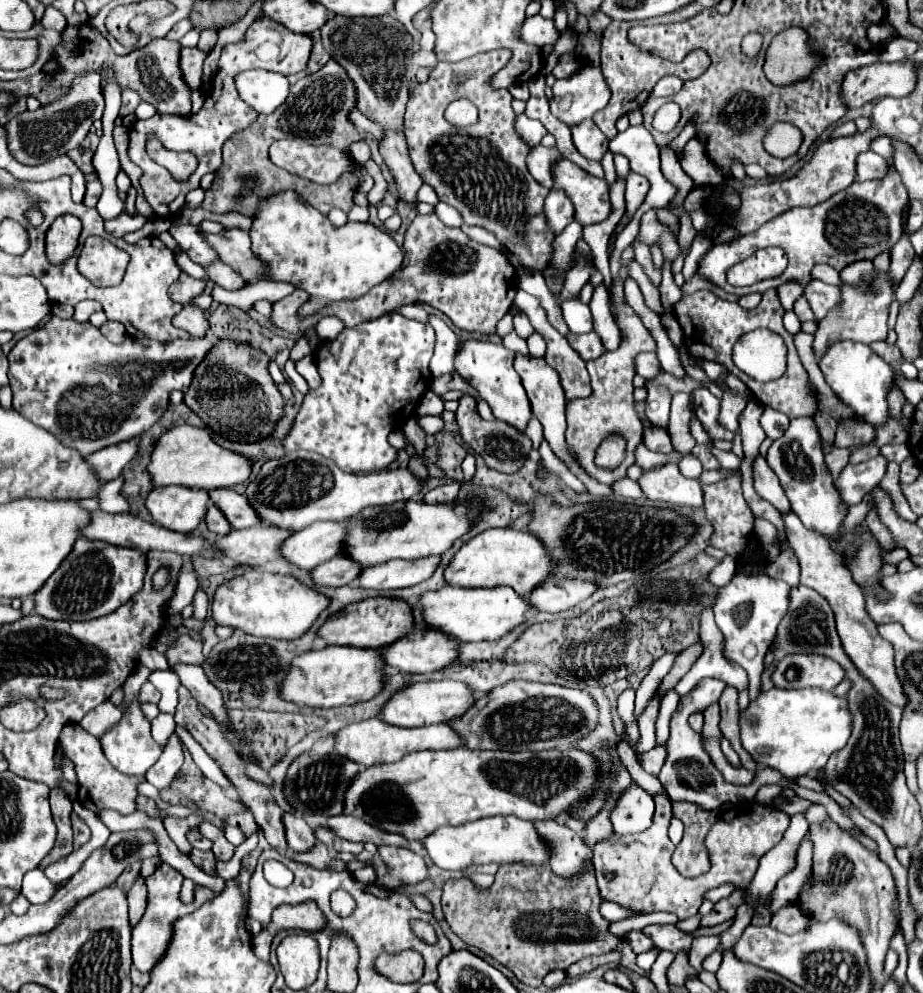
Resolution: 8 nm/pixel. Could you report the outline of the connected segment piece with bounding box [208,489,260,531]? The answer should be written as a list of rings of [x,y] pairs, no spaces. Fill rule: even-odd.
[[[212,489],[208,491],[210,501],[224,513],[231,525],[231,531],[240,531],[254,527],[258,521],[258,515],[254,509],[250,509],[250,503],[246,501],[244,495],[232,491],[232,489]]]

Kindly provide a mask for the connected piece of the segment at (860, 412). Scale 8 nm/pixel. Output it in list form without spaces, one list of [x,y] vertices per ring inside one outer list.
[[[840,341],[834,347],[826,351],[826,357],[820,361],[820,369],[824,373],[824,379],[832,387],[832,391],[848,405],[852,411],[870,425],[880,425],[886,421],[888,415],[888,393],[894,385],[894,373],[892,367],[878,357],[868,345],[852,343],[852,341]]]

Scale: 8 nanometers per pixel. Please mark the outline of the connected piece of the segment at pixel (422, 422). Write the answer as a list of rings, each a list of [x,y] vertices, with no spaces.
[[[416,415],[416,421],[418,421],[418,425],[420,425],[428,435],[434,435],[434,433],[438,433],[438,431],[444,427],[442,417],[422,417],[422,415]]]

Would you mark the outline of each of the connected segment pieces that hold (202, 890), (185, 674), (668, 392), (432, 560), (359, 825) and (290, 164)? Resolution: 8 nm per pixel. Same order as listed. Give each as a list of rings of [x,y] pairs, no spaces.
[[[160,863],[160,867],[150,877],[146,877],[146,885],[148,885],[148,907],[146,907],[146,913],[144,913],[142,921],[132,929],[132,959],[134,959],[134,967],[138,971],[146,971],[148,973],[158,963],[158,957],[162,957],[162,949],[166,949],[166,941],[170,939],[170,925],[178,917],[193,913],[205,902],[215,897],[213,891],[209,888],[199,886],[195,890],[192,904],[182,905],[180,903],[180,887],[182,887],[182,881],[184,881],[182,873],[178,873],[168,863]]]
[[[176,663],[170,671],[174,671],[180,677],[180,685],[184,685],[200,705],[204,705],[206,709],[210,709],[210,713],[216,717],[216,721],[226,723],[226,707],[222,703],[222,695],[206,679],[202,667]]]
[[[660,371],[654,379],[646,381],[646,417],[658,427],[668,425],[668,411],[672,403],[672,395],[676,391],[696,391],[700,389],[702,383],[686,375],[686,379],[678,379],[668,371]]]
[[[438,555],[414,561],[404,561],[404,559],[384,561],[362,569],[358,575],[358,585],[362,589],[376,589],[376,591],[412,587],[428,579],[438,567],[438,563],[440,563]]]
[[[334,815],[326,821],[326,827],[332,829],[338,837],[342,837],[346,841],[360,841],[360,843],[372,841],[374,845],[384,845],[386,843],[386,845],[408,847],[408,841],[404,837],[398,837],[394,833],[386,833],[382,829],[366,825],[362,819],[350,817],[350,815]]]
[[[276,141],[270,147],[270,159],[274,165],[278,165],[298,177],[310,179],[314,183],[334,183],[340,177],[340,171],[352,171],[360,179],[358,191],[368,193],[374,187],[374,179],[368,175],[364,165],[356,163],[344,151],[338,151],[336,147],[330,147],[330,145],[308,145],[306,141]]]

